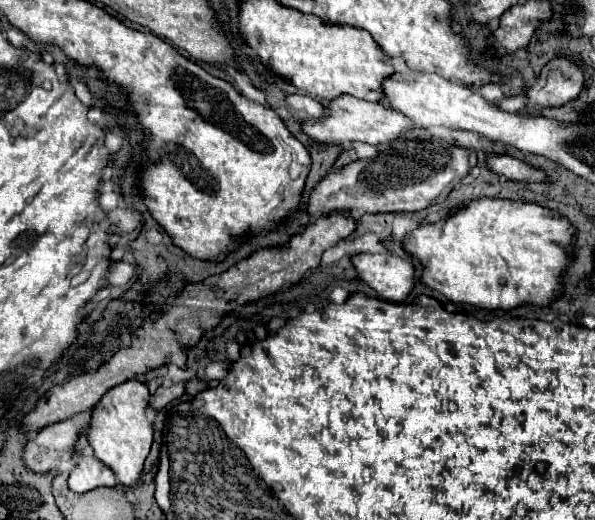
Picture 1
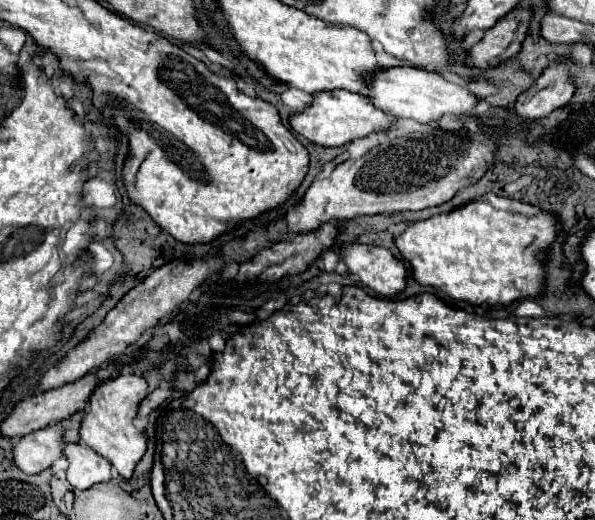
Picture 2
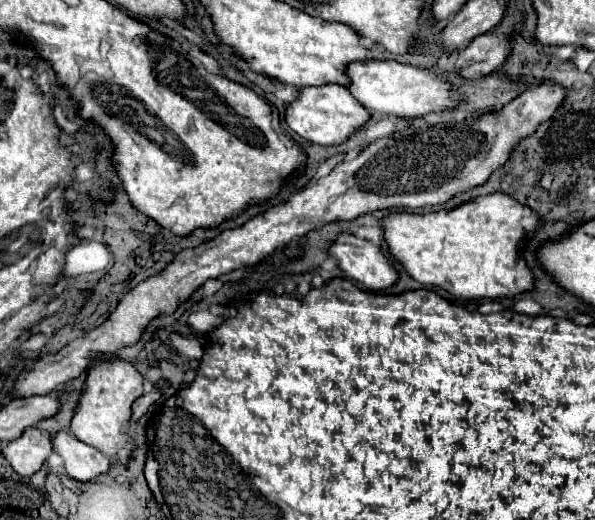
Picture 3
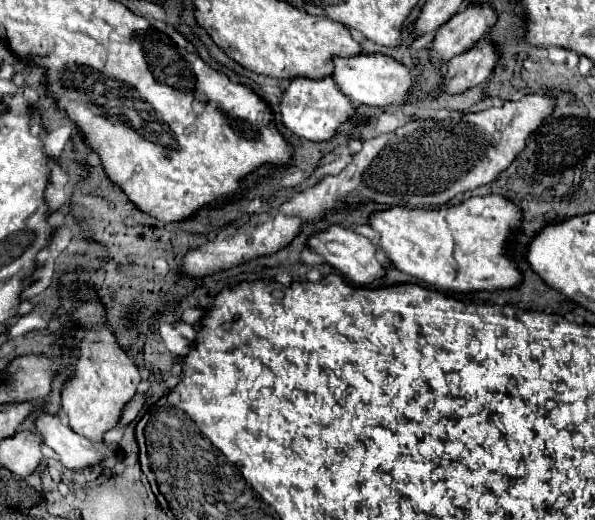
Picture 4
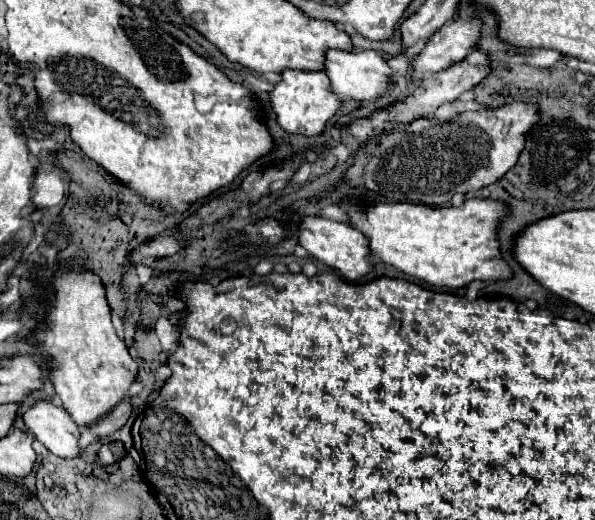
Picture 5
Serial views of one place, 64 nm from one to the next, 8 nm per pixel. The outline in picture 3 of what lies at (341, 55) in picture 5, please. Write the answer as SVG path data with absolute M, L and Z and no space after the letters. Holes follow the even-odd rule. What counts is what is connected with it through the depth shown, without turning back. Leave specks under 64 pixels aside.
M396 60L352 62L346 68L346 76L350 80L348 90L364 104L364 108L370 108L370 112L378 112L378 114L416 118L416 116L424 116L432 110L452 108L460 102L460 96L452 94L450 86L444 80L434 78L432 74L418 70L414 66L400 64Z

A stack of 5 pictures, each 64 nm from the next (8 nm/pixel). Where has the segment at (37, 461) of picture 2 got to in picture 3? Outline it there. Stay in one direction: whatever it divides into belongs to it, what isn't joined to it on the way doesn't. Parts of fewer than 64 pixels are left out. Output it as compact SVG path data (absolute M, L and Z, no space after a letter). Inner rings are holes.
M36 428L24 430L18 440L2 446L4 460L14 468L14 472L18 472L18 476L32 476L38 472L50 452L50 434Z

